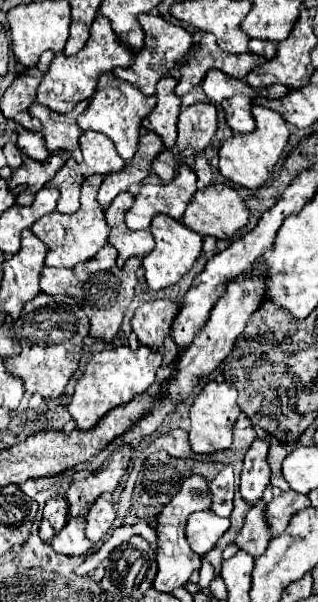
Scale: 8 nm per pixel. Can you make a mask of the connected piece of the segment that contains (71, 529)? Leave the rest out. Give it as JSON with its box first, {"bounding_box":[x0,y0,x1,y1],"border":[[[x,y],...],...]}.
{"bounding_box":[51,517,93,557],"border":[[[71,517],[67,525],[51,539],[51,547],[69,557],[87,555],[93,549],[93,543],[85,537],[85,521],[73,521]]]}

